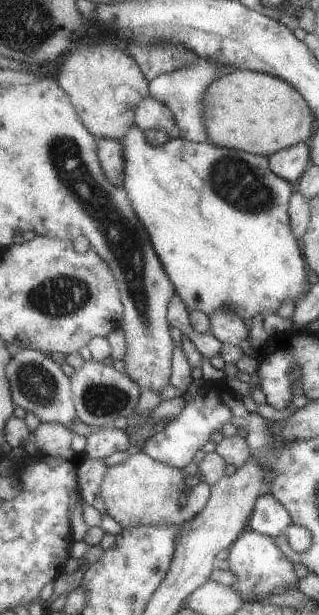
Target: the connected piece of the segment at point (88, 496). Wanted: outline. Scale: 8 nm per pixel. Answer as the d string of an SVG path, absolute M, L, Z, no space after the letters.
M81 456L75 462L76 494L82 504L93 506L99 513L105 512L105 504L99 488L108 466L100 459Z

